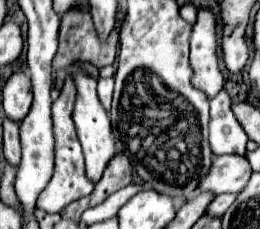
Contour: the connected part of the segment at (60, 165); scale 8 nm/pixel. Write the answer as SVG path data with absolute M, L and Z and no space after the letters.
M71 77L65 79L65 85L61 89L61 95L57 101L53 101L53 135L55 135L55 169L51 183L47 183L47 189L39 193L37 197L37 207L49 213L57 213L63 207L67 207L71 201L85 197L87 193L93 191L95 183L85 175L85 161L83 161L83 151L75 135L75 125L71 119L73 113L73 103L75 103L75 85Z

